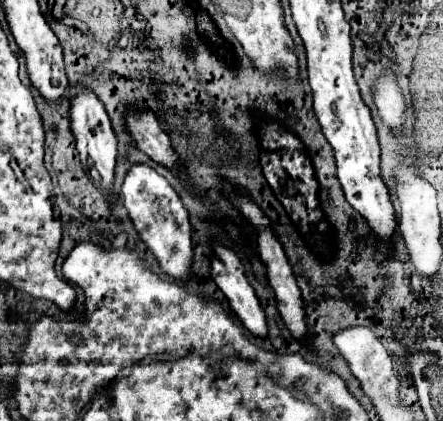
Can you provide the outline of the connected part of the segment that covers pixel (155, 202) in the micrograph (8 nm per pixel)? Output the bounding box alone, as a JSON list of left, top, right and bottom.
[121,165,193,281]

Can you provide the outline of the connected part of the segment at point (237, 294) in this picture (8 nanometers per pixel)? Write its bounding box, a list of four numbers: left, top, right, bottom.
[211,245,267,339]

